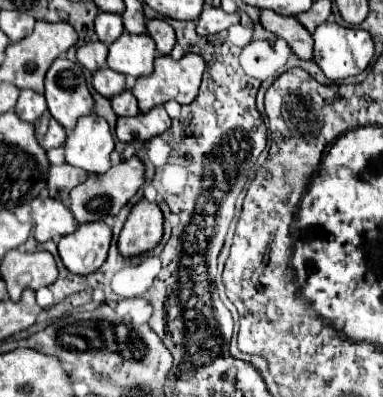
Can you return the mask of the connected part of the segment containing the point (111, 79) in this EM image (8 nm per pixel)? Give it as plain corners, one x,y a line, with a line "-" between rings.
101,67
99,71
93,73
91,85
93,85
93,89
97,93
101,93
107,99
111,99
117,93
125,91
125,75
123,73
117,73
117,71
109,69
109,67

